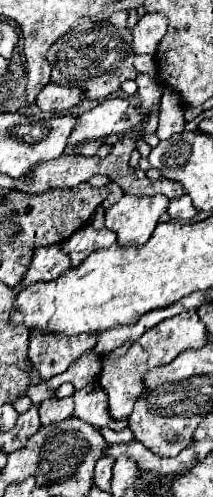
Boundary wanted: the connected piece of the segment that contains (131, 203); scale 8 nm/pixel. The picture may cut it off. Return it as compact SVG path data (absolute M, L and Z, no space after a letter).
M124 194L116 204L106 208L106 228L118 234L120 246L142 246L154 232L158 218L168 210L170 200L166 196L128 196Z

